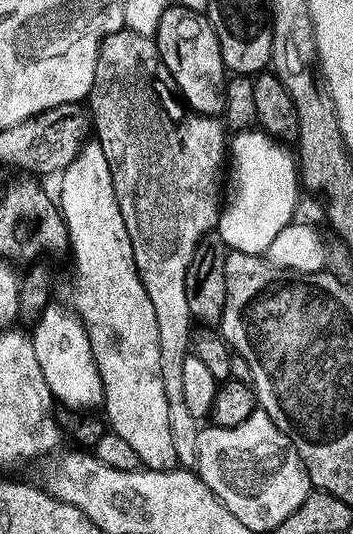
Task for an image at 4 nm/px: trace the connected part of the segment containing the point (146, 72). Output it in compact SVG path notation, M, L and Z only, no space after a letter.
M122 28L110 35L98 51L98 67L94 67L94 83L86 98L90 110L90 125L95 140L99 141L110 163L110 175L122 211L122 223L130 231L130 243L134 247L134 263L154 303L154 315L158 318L158 351L162 387L166 391L166 407L170 414L170 435L174 442L176 460L181 466L195 466L198 455L198 435L202 425L190 415L186 407L182 380L182 363L190 355L190 342L194 330L192 312L186 299L186 273L198 242L217 228L222 208L222 186L226 181L226 154L230 149L230 137L225 122L216 115L201 115L189 111L176 86L172 84L170 71L156 50L152 37L144 37L130 28Z

